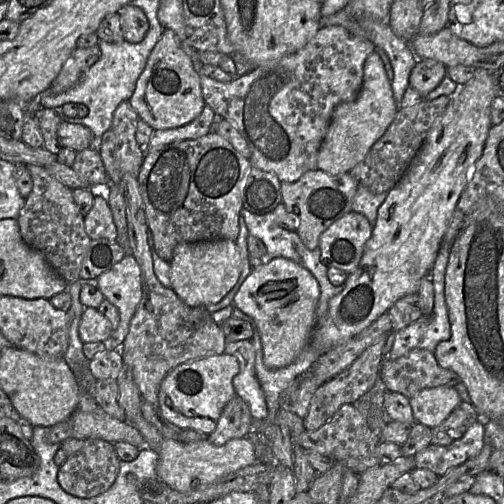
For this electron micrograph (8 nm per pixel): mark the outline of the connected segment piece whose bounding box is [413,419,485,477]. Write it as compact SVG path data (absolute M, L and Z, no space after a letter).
M479 419L472 424L465 434L458 440L446 446L430 444L425 449L413 456L414 467L417 469L427 469L434 472L439 477L445 475L450 469L460 466L466 461L477 457L482 451L484 441L484 420Z

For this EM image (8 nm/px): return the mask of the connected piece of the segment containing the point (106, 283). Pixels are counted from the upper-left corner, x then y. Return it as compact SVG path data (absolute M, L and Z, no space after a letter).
M126 254L110 270L101 274L97 278L97 283L97 288L105 299L113 303L119 310L119 325L106 340L107 350L119 349L142 299L140 267L132 255Z

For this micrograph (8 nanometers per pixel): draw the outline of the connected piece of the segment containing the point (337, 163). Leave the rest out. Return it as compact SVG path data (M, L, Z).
M374 51L365 60L363 83L358 96L353 101L339 104L331 115L327 132L319 150L317 169L330 175L339 175L349 172L365 158L374 143L383 136L394 120L397 111L398 107L394 100L391 81L387 77L384 63L380 55Z

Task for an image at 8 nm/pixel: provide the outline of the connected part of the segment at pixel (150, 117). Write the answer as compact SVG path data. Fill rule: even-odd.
M163 30L160 40L150 54L146 68L136 82L129 103L139 119L146 122L153 130L185 126L203 110L205 101L200 77L194 68L192 59L183 50L174 31Z

